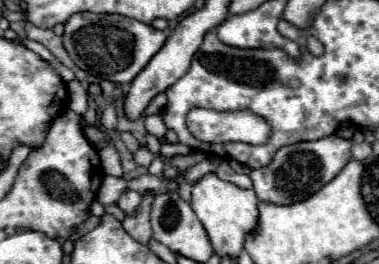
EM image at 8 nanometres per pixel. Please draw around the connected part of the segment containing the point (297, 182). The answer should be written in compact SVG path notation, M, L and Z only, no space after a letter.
M329 135L317 141L305 141L281 147L267 167L251 171L255 183L255 193L267 203L295 203L297 199L307 199L313 191L319 191L345 163L351 159L351 141L339 135Z

